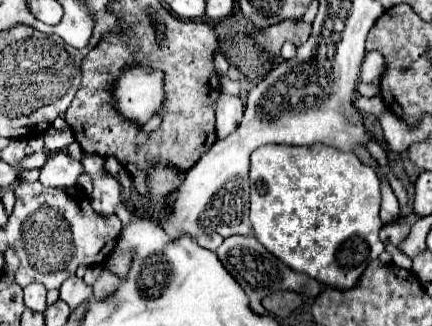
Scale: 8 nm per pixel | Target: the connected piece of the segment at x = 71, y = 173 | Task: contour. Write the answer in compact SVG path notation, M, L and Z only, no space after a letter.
M58 152L52 154L46 162L46 166L40 170L40 182L44 186L52 186L52 188L72 188L78 180L78 176L84 172L82 164L72 160L66 152Z

